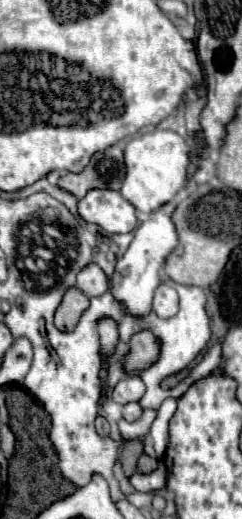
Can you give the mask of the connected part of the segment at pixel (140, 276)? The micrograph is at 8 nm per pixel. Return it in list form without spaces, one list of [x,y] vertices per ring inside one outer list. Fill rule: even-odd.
[[[176,201],[166,203],[154,219],[140,223],[140,227],[134,233],[134,241],[130,243],[128,251],[124,253],[122,259],[118,259],[114,275],[110,279],[110,289],[116,301],[120,301],[122,311],[130,313],[132,317],[146,317],[152,311],[152,299],[154,299],[154,291],[160,285],[160,269],[164,265],[164,259],[168,257],[168,253],[176,247],[178,243],[178,235],[174,229],[174,223],[170,219],[172,209],[174,209]]]

